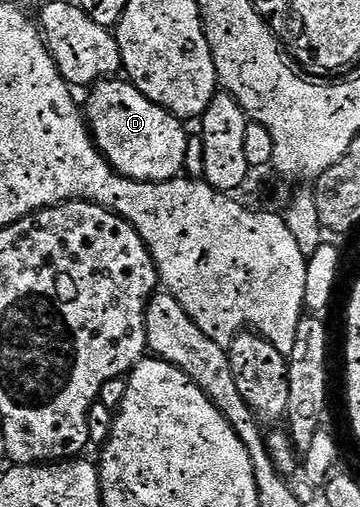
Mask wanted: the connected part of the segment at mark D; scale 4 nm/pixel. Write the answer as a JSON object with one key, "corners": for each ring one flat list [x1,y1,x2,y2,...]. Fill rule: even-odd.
{"corners":[[101,80,90,90,92,95,88,98,88,110,86,106,86,121,97,150,123,178,133,178,136,182,171,182,173,178,181,177,190,137,189,131,184,131,185,123,158,104,146,100,146,96,142,96,131,82,116,81,120,80]]}

